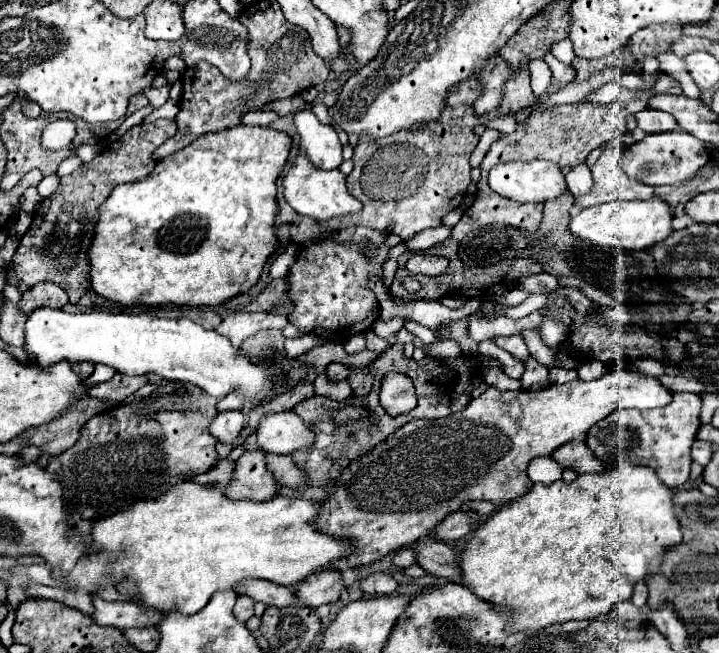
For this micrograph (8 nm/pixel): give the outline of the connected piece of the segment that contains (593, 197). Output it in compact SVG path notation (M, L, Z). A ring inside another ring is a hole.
M605 150L601 158L591 166L593 172L593 188L587 196L581 196L579 200L575 198L575 206L587 206L587 204L601 204L617 198L625 200L635 200L643 196L643 182L627 178L625 172L619 168L617 160L611 160L611 150Z

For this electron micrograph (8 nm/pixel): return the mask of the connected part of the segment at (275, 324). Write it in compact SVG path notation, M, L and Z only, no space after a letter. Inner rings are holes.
M233 312L229 314L217 328L217 332L221 336L231 338L235 348L241 348L241 342L249 336L253 336L255 332L263 330L263 328L279 328L283 330L287 326L287 318L279 316L279 314L267 314L267 312L257 312L257 314L249 314L249 312Z

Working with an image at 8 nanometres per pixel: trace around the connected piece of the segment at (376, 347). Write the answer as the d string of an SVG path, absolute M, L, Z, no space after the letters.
M367 330L367 332L365 332L365 340L367 340L367 350L375 352L377 356L383 354L383 352L389 348L389 342L383 340L383 338L379 338L373 330Z

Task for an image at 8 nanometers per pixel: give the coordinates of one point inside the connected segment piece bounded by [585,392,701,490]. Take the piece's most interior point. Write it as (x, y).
(662, 438)

